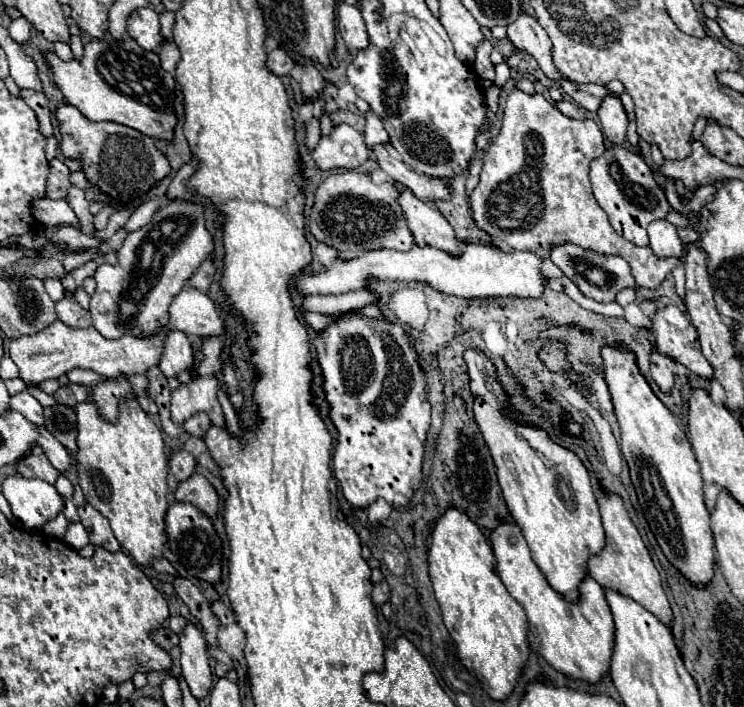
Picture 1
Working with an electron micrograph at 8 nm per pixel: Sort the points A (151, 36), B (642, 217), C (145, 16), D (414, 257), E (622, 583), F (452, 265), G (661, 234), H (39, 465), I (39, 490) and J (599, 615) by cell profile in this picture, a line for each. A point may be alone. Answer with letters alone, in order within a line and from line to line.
A C
B
D F
E
G
H
I
J

